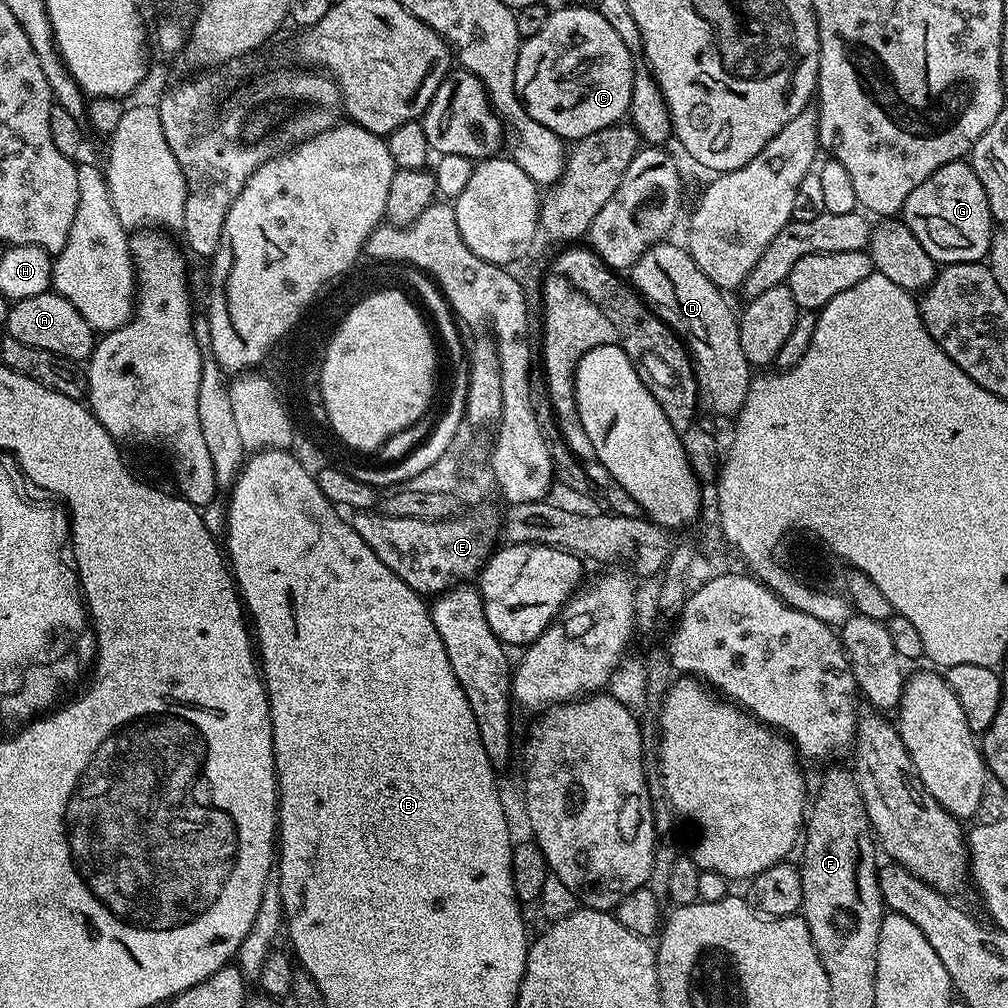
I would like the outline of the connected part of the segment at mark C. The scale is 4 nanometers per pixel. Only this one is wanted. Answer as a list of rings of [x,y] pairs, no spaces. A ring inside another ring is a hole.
[[[595,7],[560,8],[557,12],[555,9],[549,11],[546,26],[542,26],[542,30],[538,30],[538,34],[527,37],[520,45],[516,63],[516,94],[520,98],[520,103],[524,105],[524,109],[530,114],[530,118],[534,118],[534,122],[542,122],[542,126],[546,126],[546,130],[554,130],[554,134],[558,134],[565,142],[575,142],[586,138],[587,135],[594,134],[595,131],[619,125],[628,116],[630,94],[634,90],[634,78],[638,71],[637,65],[632,65],[632,60],[634,60],[634,54],[626,46],[626,42],[622,42],[622,38],[618,38],[618,34],[612,29],[610,22],[606,22],[606,18],[602,18],[602,14]]]

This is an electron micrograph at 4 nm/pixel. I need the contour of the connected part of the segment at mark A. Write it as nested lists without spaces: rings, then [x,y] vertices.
[[[55,290],[15,301],[8,309],[6,332],[7,335],[18,338],[18,342],[26,342],[26,346],[38,346],[42,350],[50,350],[50,354],[73,362],[87,361],[95,350],[98,339],[90,322],[86,322],[86,318],[82,318],[82,314],[74,310],[71,302],[59,296]]]

